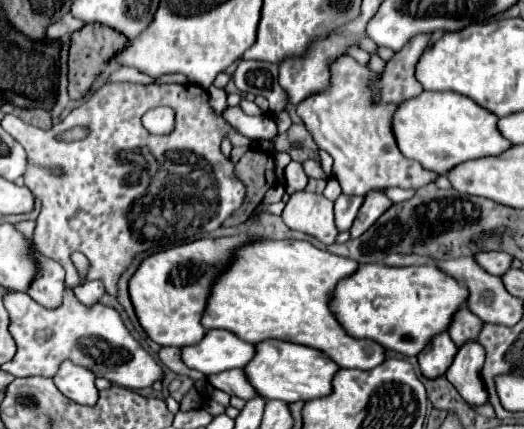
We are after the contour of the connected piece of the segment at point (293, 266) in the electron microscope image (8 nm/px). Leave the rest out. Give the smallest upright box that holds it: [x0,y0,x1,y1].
[202,238,384,368]

